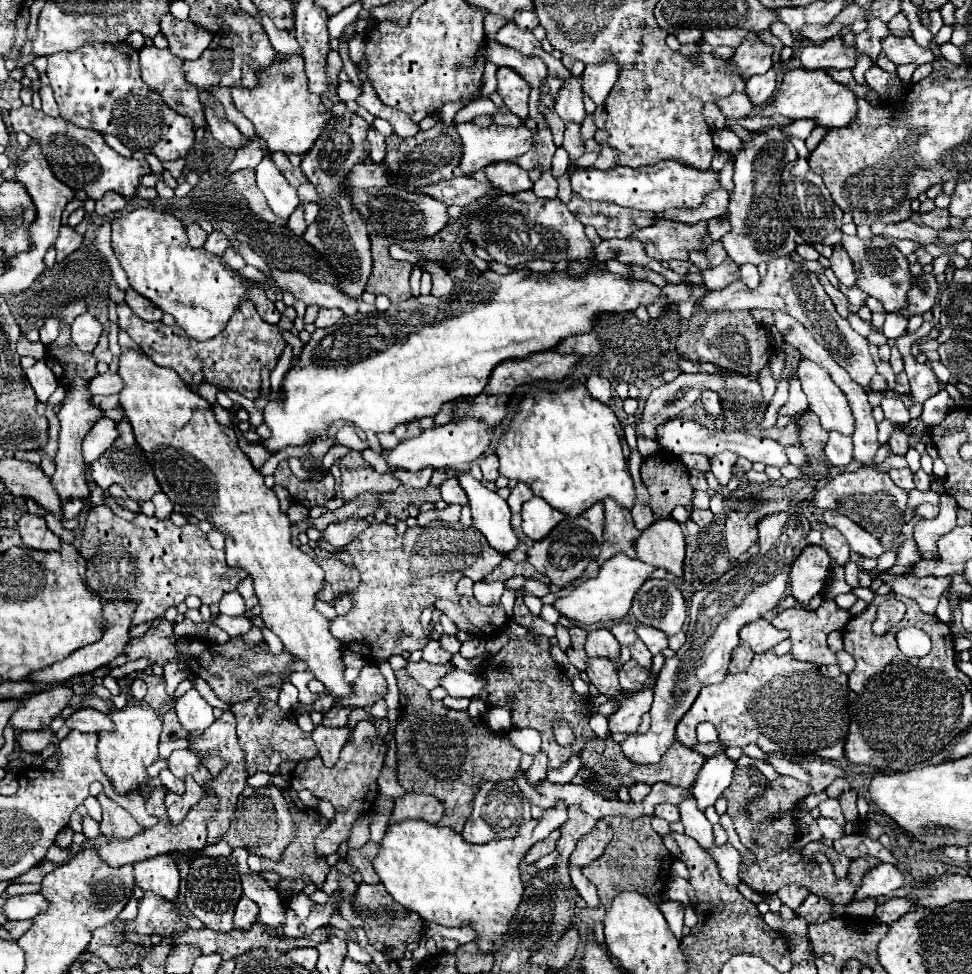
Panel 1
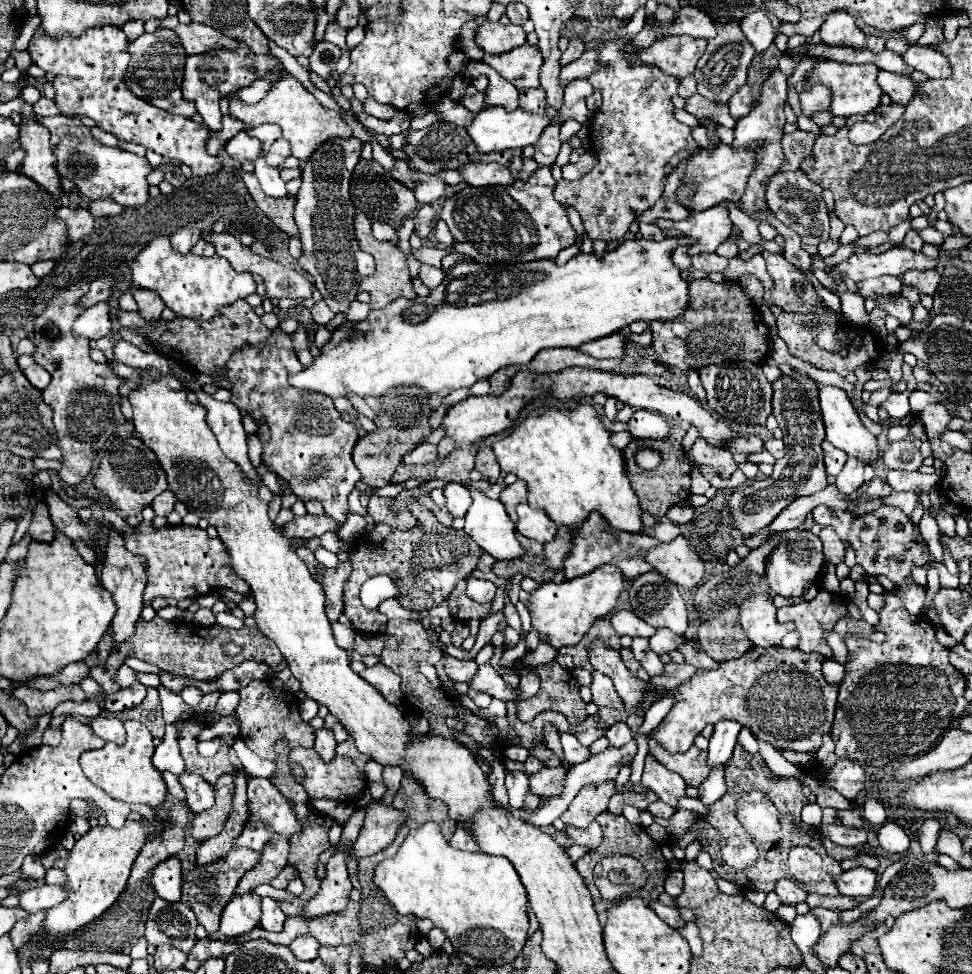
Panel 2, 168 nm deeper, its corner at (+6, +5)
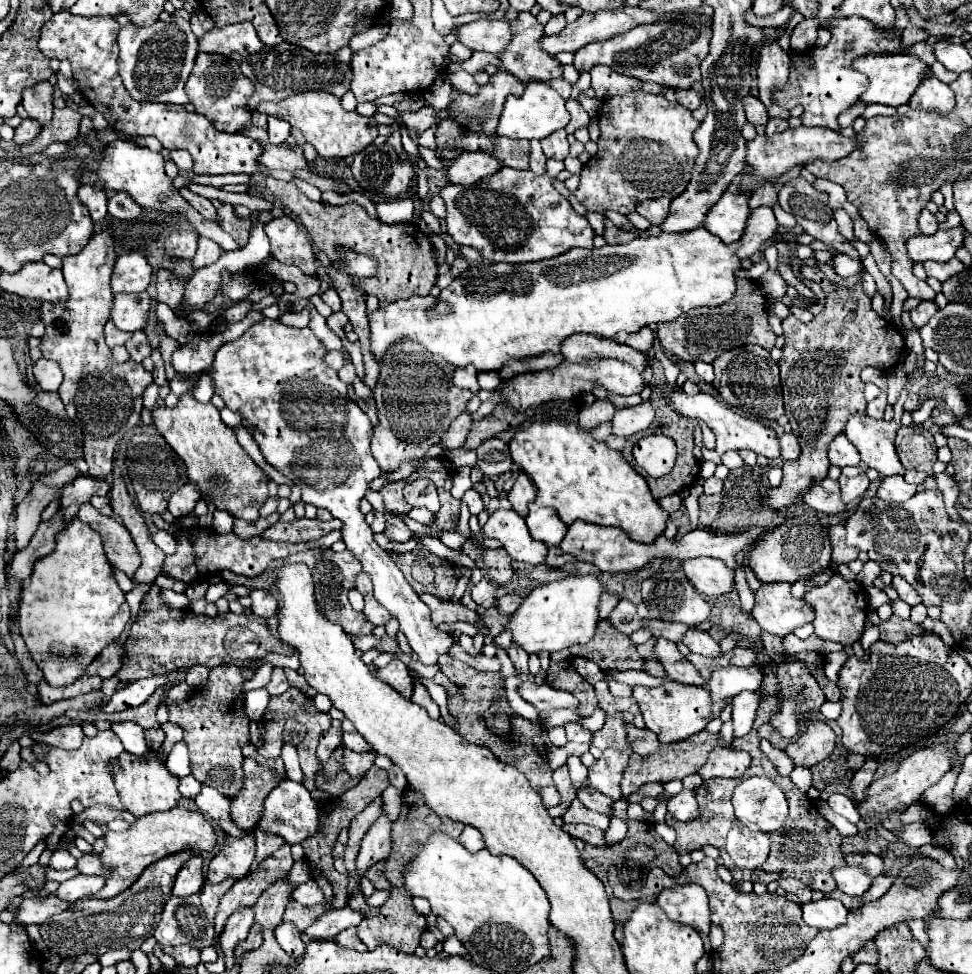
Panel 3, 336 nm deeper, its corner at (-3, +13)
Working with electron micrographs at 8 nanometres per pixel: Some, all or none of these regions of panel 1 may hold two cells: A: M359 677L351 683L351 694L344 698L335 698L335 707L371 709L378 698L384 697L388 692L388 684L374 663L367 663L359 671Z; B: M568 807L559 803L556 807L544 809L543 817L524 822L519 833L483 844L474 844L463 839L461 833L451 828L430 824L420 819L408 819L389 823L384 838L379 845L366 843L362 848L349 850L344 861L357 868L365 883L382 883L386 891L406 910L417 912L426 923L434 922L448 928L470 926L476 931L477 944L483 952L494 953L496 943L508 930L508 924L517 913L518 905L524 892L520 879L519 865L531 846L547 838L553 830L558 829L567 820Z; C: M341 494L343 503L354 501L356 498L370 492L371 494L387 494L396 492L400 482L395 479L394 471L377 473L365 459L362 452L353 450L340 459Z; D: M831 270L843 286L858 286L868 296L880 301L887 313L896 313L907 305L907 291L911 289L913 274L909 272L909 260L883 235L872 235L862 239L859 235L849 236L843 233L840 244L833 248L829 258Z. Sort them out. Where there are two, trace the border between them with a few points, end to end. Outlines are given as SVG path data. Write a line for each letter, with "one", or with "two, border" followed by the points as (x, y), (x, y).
A: one
B: two, border (378, 845), (371, 864), (380, 882)
C: one
D: two, border (840, 242), (854, 268), (856, 284)

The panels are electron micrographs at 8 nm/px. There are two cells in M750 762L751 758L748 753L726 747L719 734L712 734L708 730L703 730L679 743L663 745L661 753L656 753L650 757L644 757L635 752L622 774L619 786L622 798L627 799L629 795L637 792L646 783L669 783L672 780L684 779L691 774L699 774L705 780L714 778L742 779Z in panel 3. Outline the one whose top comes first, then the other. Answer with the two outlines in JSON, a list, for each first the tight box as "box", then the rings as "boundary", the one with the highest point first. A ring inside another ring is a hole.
[{"box":[620,730,725,799],"boundary":[[[703,730],[679,743],[663,745],[661,753],[650,757],[644,757],[634,753],[631,756],[629,765],[626,766],[620,781],[622,798],[627,799],[629,795],[641,789],[642,785],[651,782],[669,783],[672,780],[684,779],[687,775],[697,774],[703,762],[707,761],[707,753],[714,749],[714,746],[725,746],[725,742],[719,734],[712,734]]]},{"box":[697,746,751,780],"boundary":[[[714,746],[707,753],[707,761],[697,771],[705,780],[714,778],[743,778],[748,770],[751,758],[745,751],[734,750],[726,746]]]}]

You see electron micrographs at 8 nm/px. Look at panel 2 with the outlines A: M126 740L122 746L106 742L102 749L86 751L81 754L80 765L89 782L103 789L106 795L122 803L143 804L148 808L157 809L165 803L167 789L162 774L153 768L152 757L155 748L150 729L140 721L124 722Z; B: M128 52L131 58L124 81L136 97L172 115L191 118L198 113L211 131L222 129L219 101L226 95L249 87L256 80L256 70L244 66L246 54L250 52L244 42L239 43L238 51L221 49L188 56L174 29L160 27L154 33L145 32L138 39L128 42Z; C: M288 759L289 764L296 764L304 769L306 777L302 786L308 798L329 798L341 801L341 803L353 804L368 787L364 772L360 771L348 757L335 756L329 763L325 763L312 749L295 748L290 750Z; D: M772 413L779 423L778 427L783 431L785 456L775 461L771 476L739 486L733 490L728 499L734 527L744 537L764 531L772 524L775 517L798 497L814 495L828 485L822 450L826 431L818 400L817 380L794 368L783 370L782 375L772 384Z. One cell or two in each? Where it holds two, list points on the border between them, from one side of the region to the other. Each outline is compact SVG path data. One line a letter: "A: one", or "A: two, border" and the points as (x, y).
A: one
B: two, border (188, 56), (183, 67), (180, 91), (182, 96), (193, 105), (197, 112)
C: one
D: one

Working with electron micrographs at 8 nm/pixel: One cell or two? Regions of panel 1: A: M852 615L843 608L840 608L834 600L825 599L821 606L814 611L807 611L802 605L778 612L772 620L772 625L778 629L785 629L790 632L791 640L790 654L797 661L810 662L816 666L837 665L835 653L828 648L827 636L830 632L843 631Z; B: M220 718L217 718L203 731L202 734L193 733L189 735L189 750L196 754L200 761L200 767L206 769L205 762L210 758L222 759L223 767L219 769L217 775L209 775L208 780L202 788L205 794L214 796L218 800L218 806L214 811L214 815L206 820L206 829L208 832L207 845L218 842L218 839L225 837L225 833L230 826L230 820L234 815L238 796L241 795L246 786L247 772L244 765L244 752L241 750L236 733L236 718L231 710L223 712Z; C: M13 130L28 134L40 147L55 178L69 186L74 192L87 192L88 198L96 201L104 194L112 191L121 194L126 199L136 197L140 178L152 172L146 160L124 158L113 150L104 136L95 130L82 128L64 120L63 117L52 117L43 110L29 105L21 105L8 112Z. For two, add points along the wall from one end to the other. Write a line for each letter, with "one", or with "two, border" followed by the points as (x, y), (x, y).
A: one
B: one
C: one

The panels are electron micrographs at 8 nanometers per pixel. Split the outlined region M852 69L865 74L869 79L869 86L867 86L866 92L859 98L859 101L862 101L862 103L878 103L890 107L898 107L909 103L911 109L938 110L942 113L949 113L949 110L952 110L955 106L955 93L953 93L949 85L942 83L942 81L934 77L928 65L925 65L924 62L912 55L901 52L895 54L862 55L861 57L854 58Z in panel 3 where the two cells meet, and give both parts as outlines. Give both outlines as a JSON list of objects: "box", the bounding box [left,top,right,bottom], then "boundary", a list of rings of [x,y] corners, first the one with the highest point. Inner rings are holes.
[{"box":[852,54,929,107],"boundary":[[[869,54],[854,58],[852,69],[859,73],[865,74],[869,79],[869,86],[866,92],[860,96],[859,101],[862,103],[874,103],[898,107],[902,104],[908,104],[915,86],[919,85],[920,75],[929,70],[928,65],[920,61],[917,57],[909,54]]]},{"box":[909,70,955,113],"boundary":[[[930,70],[920,75],[919,85],[909,102],[911,109],[938,110],[949,113],[955,106],[955,93],[949,85],[939,81]]]}]

